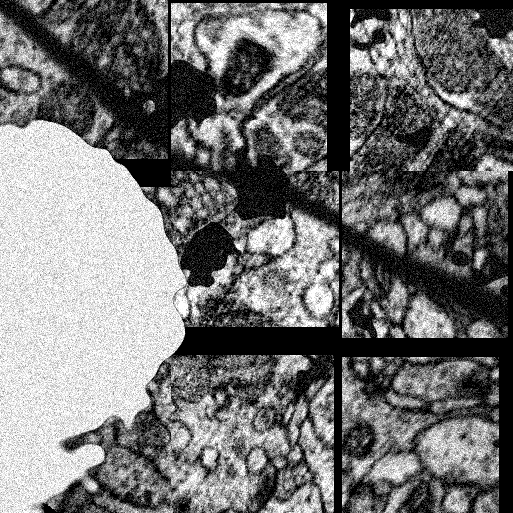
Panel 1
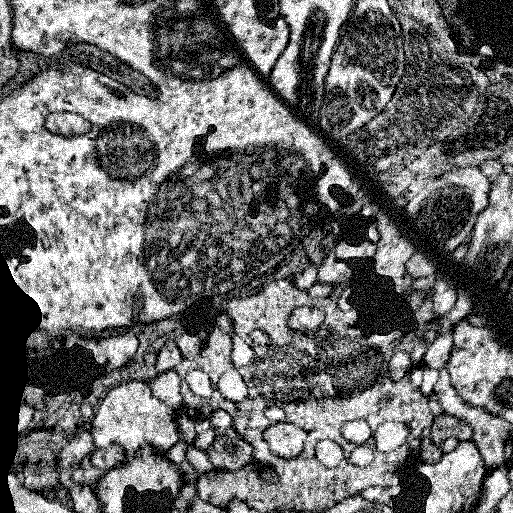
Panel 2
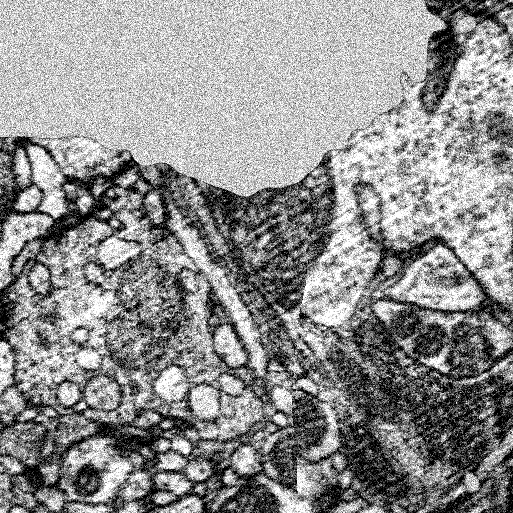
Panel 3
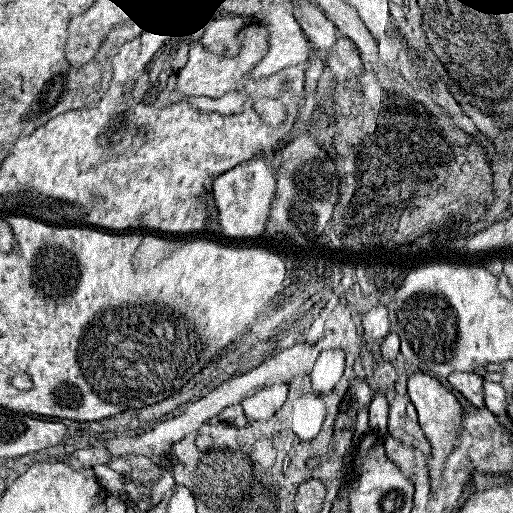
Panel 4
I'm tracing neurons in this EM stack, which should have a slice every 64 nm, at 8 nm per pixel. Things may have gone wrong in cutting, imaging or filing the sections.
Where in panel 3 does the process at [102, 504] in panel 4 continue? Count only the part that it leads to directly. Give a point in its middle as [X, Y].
[97, 185]

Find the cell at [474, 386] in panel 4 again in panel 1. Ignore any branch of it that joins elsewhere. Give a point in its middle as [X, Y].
[482, 331]

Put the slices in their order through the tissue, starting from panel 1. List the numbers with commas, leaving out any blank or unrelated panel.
1, 2, 3, 4

